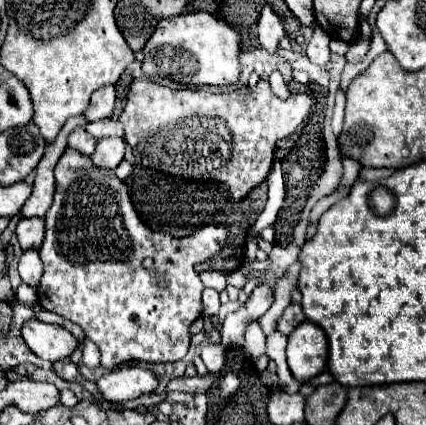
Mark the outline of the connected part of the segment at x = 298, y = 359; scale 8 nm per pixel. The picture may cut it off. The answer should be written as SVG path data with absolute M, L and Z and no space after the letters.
M301 323L287 343L287 363L299 383L309 383L327 369L327 337L315 323Z

